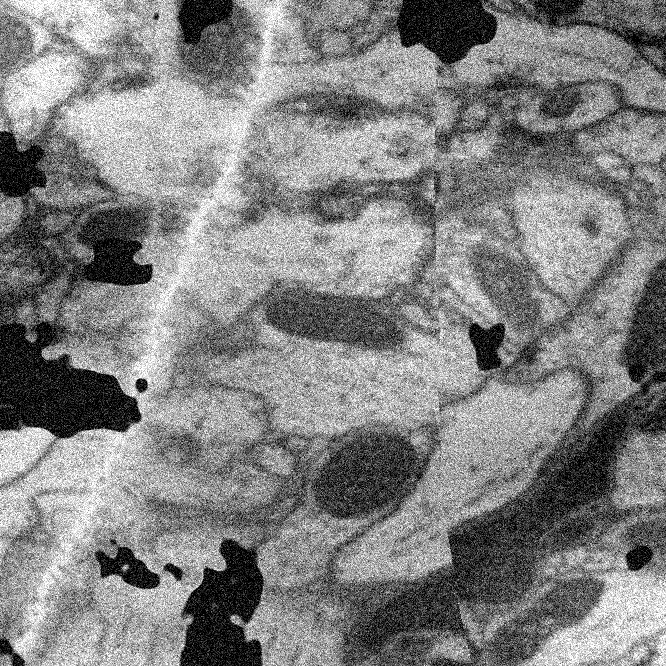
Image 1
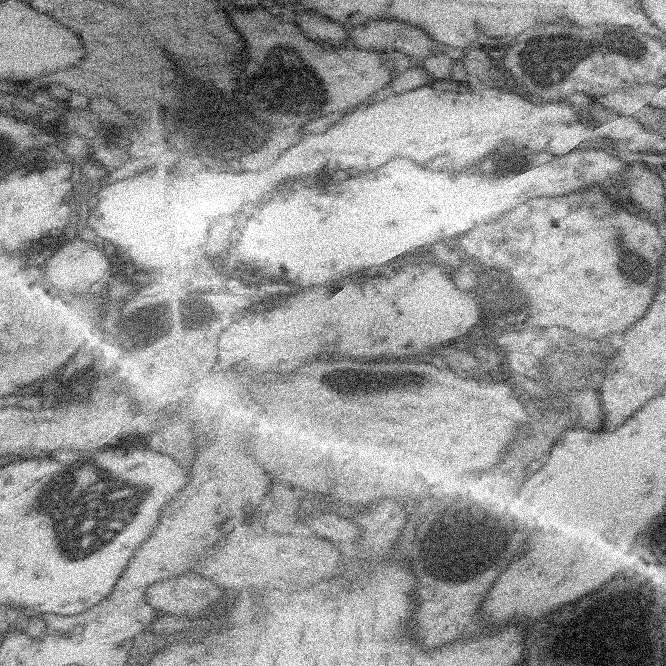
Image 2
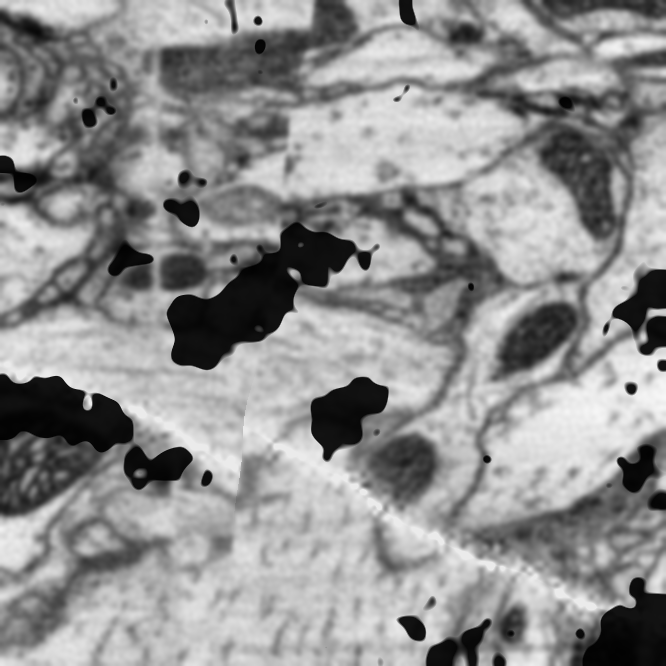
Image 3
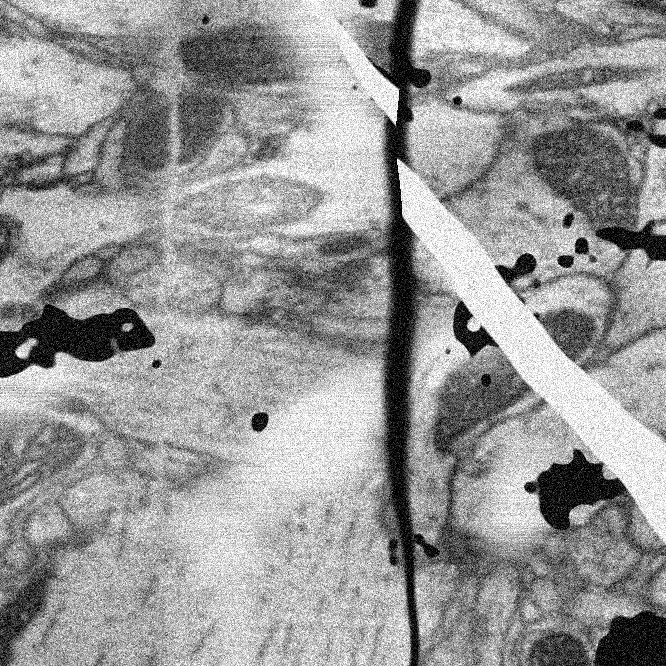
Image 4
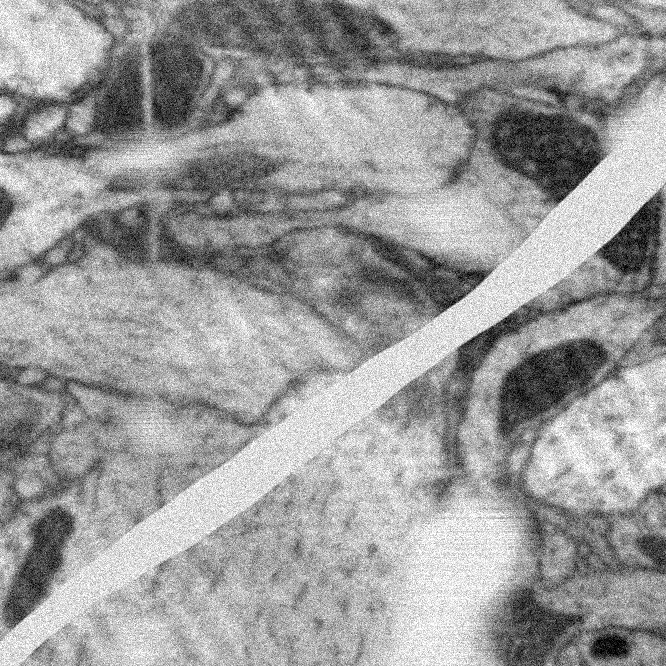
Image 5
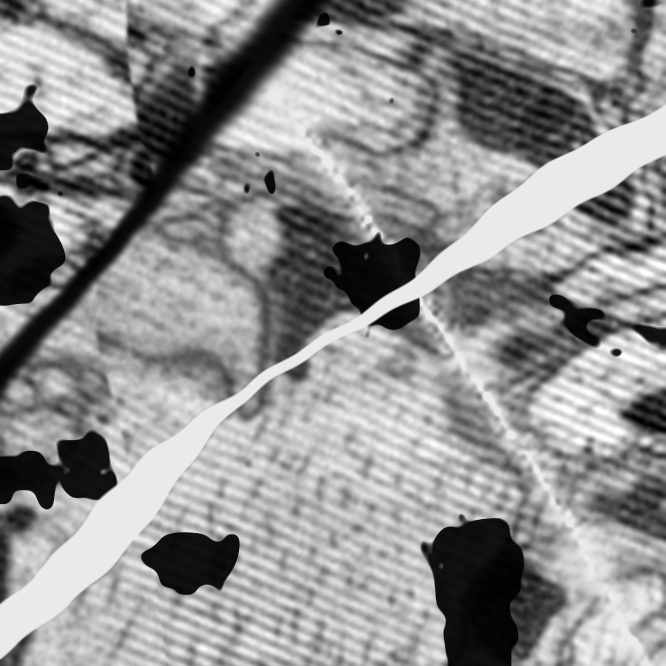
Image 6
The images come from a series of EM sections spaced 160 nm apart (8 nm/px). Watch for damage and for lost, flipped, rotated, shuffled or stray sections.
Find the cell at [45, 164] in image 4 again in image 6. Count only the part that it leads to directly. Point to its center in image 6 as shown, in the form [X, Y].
[66, 152]

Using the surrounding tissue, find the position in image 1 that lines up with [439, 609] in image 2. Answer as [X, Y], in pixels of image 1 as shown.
[330, 540]

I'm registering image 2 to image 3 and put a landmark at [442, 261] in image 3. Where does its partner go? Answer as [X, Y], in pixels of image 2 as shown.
[480, 310]

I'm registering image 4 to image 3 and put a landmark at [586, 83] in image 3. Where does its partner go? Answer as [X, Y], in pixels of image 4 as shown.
[597, 91]

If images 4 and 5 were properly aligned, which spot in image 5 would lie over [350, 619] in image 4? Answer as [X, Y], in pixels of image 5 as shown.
[365, 630]

